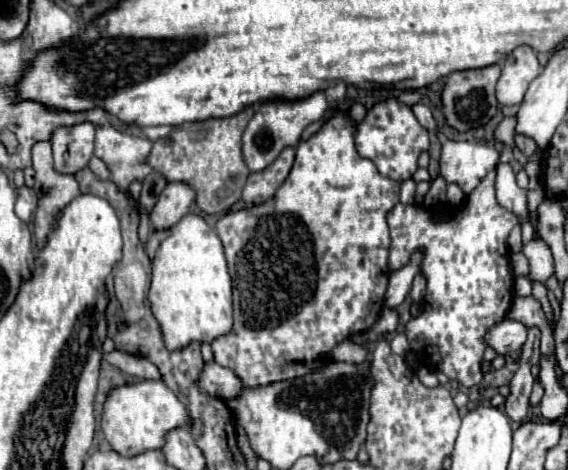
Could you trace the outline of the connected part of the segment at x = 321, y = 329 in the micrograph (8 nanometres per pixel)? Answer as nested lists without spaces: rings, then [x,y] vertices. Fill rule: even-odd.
[[[337,111],[337,115],[331,121],[327,121],[319,133],[315,133],[311,139],[301,141],[297,145],[297,157],[295,157],[293,169],[291,169],[289,177],[285,179],[283,187],[279,187],[279,191],[275,193],[275,197],[271,197],[267,203],[259,203],[259,205],[253,205],[253,207],[247,207],[241,211],[227,213],[215,225],[217,235],[223,241],[229,273],[233,279],[235,327],[233,327],[231,335],[223,335],[223,337],[215,339],[215,343],[211,343],[211,347],[215,353],[215,363],[235,371],[235,375],[243,381],[245,387],[259,387],[259,385],[269,385],[275,381],[295,379],[299,375],[305,375],[311,369],[323,367],[323,363],[327,361],[325,355],[337,343],[349,339],[355,331],[367,331],[367,327],[371,327],[371,323],[379,317],[379,311],[383,309],[383,295],[385,295],[387,281],[389,281],[387,257],[389,257],[389,243],[391,243],[385,213],[391,211],[391,207],[395,207],[395,203],[399,203],[399,195],[397,195],[399,183],[393,179],[381,177],[377,167],[369,159],[359,157],[359,153],[355,151],[355,145],[353,145],[353,135],[355,135],[355,125],[341,111]]]

